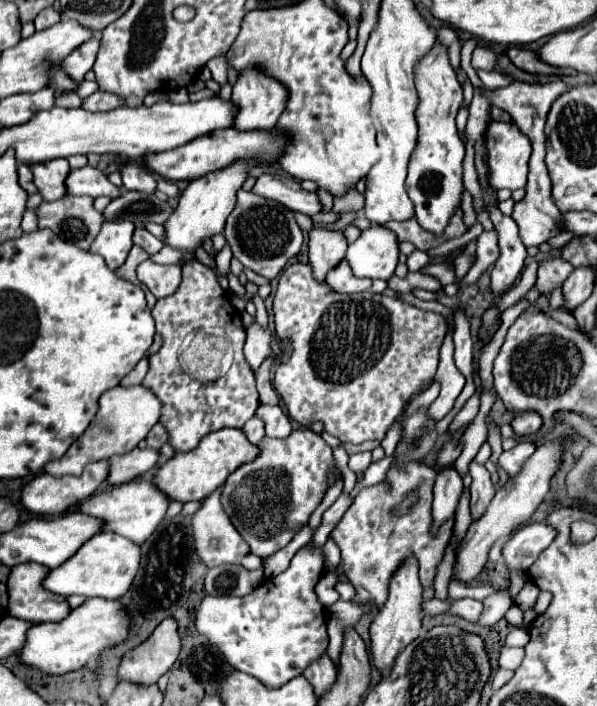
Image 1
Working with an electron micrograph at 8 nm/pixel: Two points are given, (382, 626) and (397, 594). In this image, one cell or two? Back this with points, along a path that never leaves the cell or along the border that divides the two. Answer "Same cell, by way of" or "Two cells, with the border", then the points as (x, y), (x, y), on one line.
Same cell, by way of (391, 607)

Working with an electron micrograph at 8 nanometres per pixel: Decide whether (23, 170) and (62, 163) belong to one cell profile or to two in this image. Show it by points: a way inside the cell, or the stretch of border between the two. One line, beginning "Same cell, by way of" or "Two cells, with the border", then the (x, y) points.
Two cells, with the border (29, 165), (30, 170), (33, 174), (33, 181), (36, 185), (37, 191)

